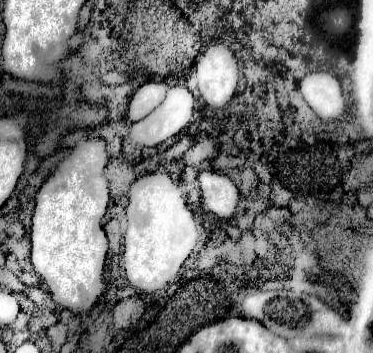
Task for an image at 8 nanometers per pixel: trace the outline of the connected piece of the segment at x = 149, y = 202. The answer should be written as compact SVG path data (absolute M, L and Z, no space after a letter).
M164 168L136 178L128 192L126 214L128 230L124 236L122 262L128 284L144 294L166 288L176 280L180 266L198 242L198 226L190 226L194 212L188 208L178 182Z

